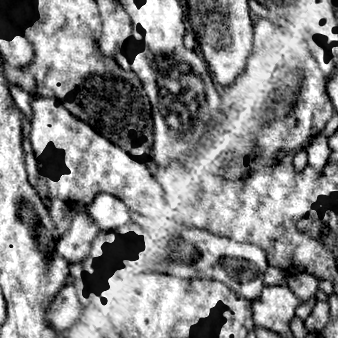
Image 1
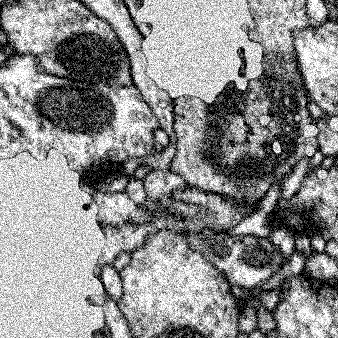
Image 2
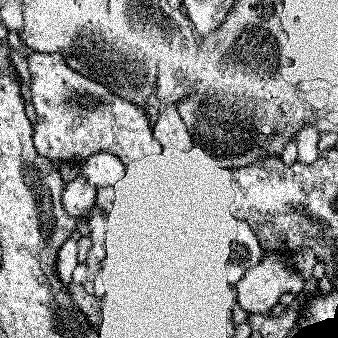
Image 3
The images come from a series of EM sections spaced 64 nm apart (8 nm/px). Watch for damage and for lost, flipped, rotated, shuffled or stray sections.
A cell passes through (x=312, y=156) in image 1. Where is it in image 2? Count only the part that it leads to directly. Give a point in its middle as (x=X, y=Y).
(x=293, y=183)

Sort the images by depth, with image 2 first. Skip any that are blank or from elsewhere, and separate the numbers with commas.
2, 3, 1

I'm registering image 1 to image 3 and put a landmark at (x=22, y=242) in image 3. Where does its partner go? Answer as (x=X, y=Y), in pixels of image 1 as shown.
(x=24, y=286)

